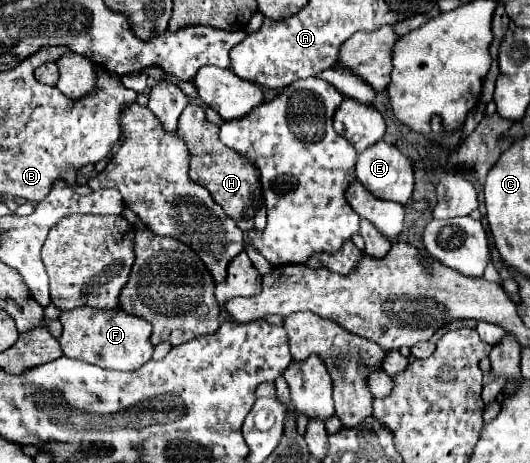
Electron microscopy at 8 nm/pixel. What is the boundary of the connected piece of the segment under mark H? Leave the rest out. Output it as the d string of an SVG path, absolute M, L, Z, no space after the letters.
M187 104L185 112L179 116L177 136L185 142L191 154L191 168L189 168L191 180L205 186L211 192L213 200L219 206L223 206L227 216L233 218L243 232L253 230L253 218L265 202L261 190L261 178L255 164L251 164L251 160L247 160L245 156L241 156L239 152L235 152L233 148L225 146L219 140L219 126L207 120L205 108L199 104Z

